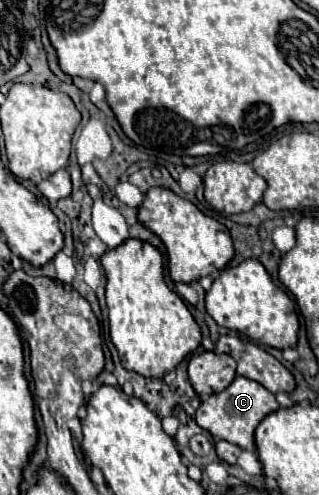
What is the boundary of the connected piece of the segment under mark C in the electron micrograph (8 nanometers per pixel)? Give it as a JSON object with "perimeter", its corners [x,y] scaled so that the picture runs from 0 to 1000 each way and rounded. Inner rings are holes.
{"perimeter":[[[737,762],[737,770],[693,794],[649,802],[618,826],[618,859],[668,879],[668,887],[699,887],[730,899],[749,899],[768,911],[799,911],[799,867],[806,859],[856,830],[875,826],[875,814],[850,790],[837,790],[806,770],[774,762]]]}

